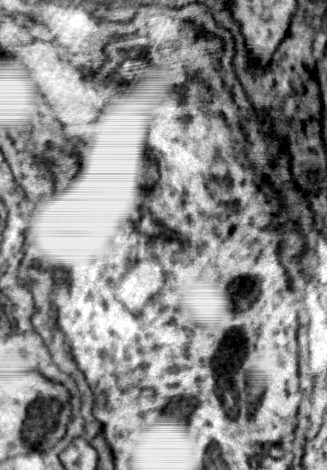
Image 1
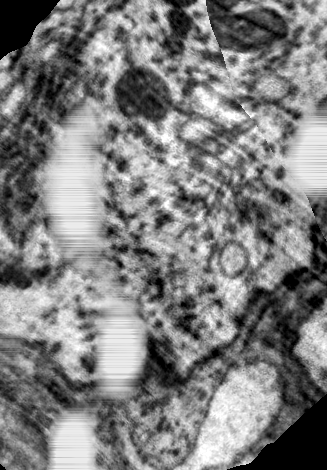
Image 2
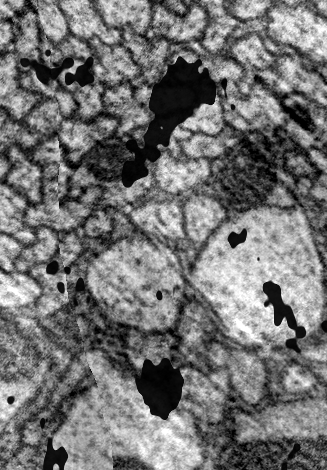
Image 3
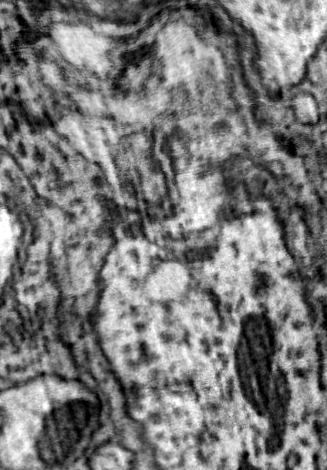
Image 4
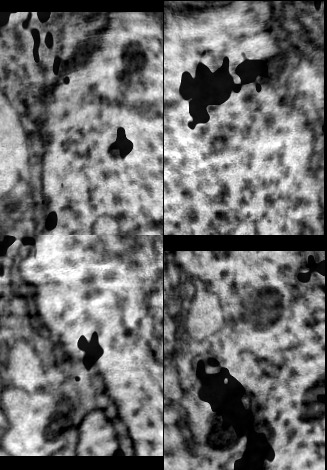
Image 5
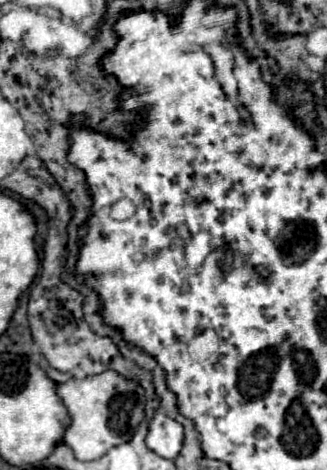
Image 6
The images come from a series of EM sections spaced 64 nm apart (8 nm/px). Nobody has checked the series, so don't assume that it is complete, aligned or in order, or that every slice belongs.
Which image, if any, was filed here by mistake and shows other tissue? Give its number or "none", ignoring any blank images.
3

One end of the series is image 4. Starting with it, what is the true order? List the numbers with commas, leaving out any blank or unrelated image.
4, 1, 6, 2, 5

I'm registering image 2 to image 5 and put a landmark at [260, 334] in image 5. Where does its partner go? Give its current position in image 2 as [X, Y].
[164, 78]

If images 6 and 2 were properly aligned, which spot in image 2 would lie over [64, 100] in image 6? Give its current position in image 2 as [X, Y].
[178, 371]

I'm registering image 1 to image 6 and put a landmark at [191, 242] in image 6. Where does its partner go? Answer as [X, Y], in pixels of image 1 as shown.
[134, 269]

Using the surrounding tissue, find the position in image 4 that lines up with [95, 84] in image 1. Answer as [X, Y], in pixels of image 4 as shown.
[101, 93]

